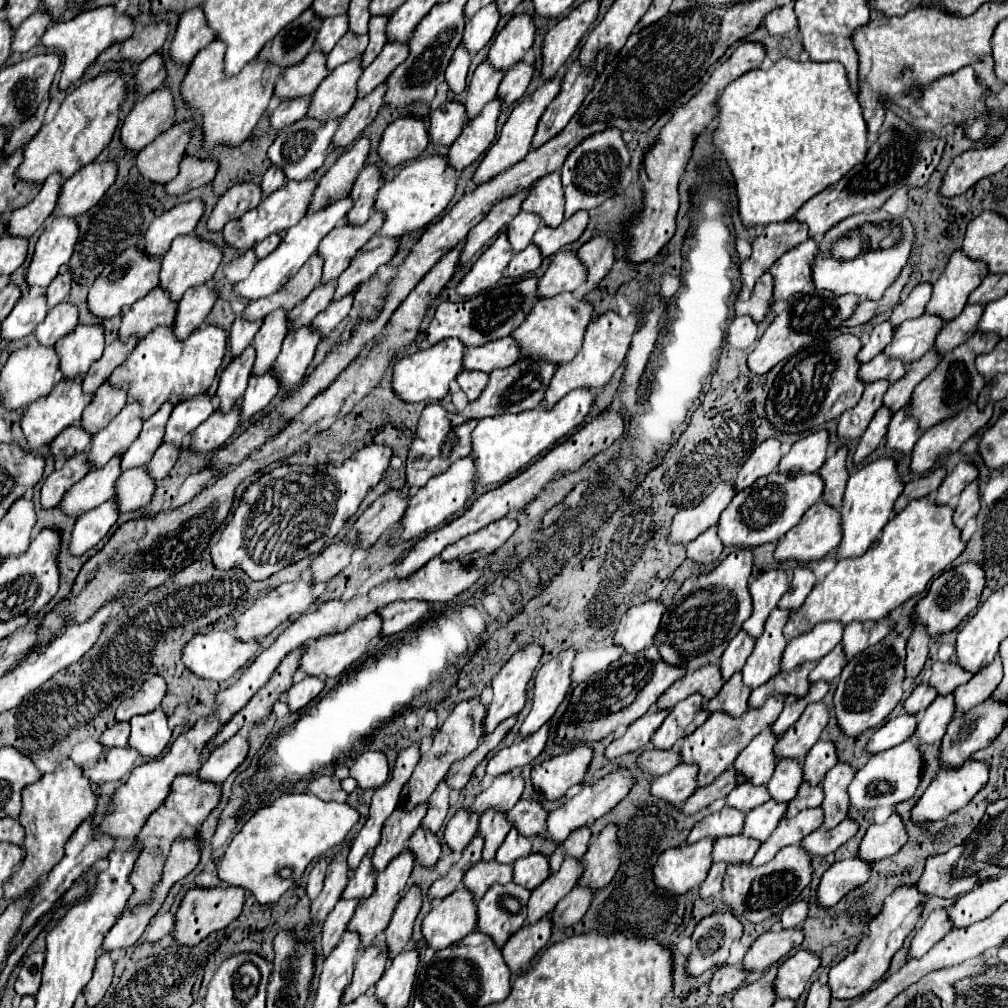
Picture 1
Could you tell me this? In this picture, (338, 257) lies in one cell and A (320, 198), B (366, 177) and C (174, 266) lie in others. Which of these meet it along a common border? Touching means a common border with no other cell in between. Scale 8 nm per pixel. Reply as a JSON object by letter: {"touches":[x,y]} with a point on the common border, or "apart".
{"A":"apart","B":{"touches":[361,223]},"C":"apart"}

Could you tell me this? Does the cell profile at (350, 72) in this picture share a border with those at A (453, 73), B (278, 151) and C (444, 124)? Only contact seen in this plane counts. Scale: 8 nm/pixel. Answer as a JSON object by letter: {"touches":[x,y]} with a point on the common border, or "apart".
{"A":"apart","B":{"touches":[321,119]},"C":"apart"}

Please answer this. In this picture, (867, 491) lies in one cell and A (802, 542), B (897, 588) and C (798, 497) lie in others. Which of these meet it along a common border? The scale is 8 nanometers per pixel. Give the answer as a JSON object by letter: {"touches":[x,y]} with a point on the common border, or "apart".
{"A":{"touches":[841,530]},"B":{"touches":[872,544]},"C":"apart"}

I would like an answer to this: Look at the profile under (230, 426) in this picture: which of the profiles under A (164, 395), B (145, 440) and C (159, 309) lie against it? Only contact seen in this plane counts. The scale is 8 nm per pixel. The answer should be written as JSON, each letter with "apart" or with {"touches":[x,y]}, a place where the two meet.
{"A":"apart","B":"apart","C":"apart"}

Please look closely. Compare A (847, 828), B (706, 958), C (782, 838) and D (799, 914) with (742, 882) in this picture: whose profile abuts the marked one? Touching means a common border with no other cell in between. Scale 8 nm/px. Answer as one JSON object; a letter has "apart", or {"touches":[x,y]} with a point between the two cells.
{"A":{"touches":[806,849]},"B":{"touches":[733,914]},"C":{"touches":[775,855]},"D":{"touches":[789,905]}}

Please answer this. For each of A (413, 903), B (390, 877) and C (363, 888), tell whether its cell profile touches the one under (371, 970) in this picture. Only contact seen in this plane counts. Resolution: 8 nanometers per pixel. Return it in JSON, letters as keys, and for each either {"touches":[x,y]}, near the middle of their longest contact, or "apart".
{"A":{"touches":[388,946]},"B":{"touches":[372,944]},"C":"apart"}

